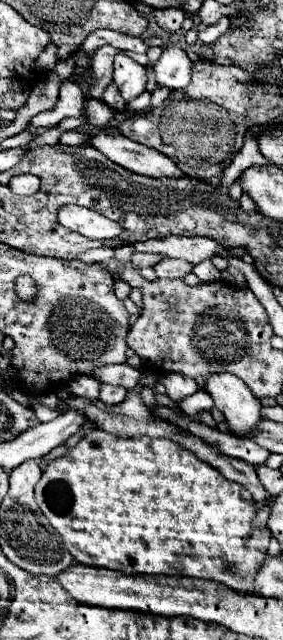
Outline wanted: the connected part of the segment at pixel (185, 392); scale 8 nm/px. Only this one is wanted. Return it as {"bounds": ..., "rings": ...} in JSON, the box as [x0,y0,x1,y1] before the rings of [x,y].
{"bounds":[159,374,197,402],"rings":[[[163,374],[159,378],[161,384],[165,384],[167,388],[167,396],[171,398],[171,402],[181,402],[185,400],[185,396],[191,396],[197,392],[197,384],[193,380],[187,380],[187,376],[175,376],[175,374]]]}

